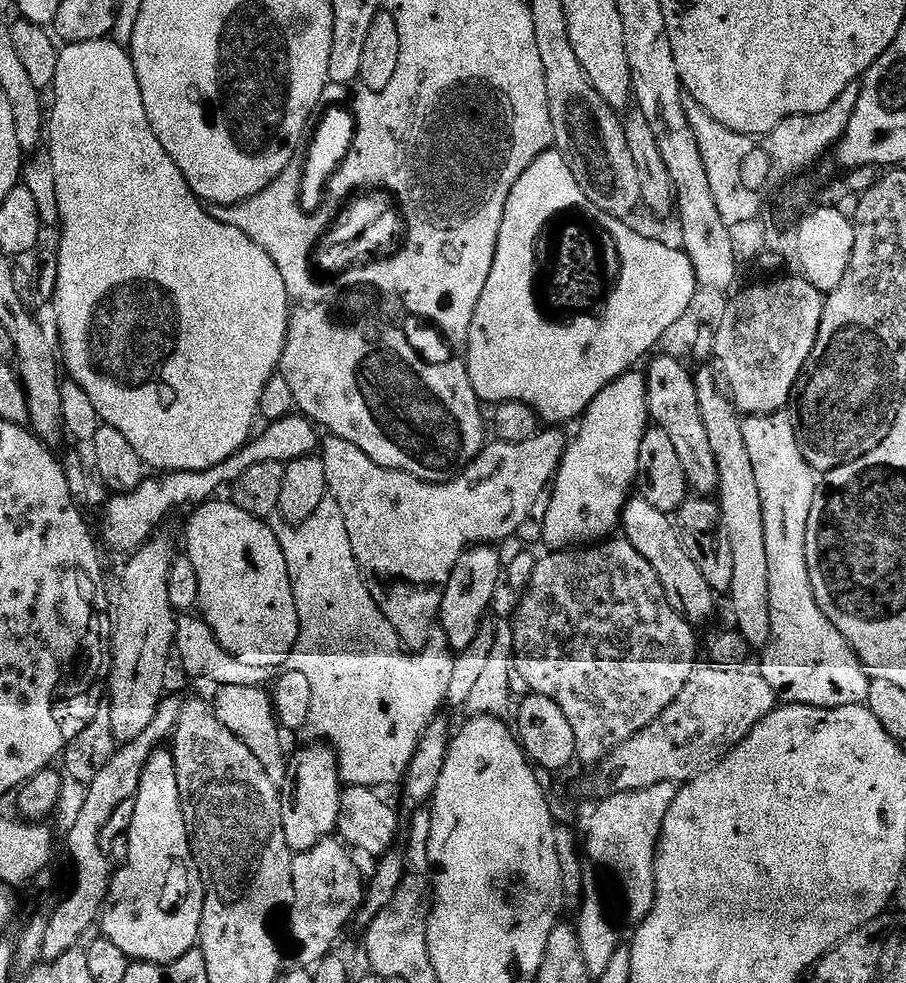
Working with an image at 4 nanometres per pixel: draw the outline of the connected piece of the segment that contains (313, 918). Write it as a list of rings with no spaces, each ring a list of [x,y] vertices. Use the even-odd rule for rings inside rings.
[[[329,838],[318,842],[318,846],[310,850],[295,853],[292,857],[292,936],[300,947],[301,965],[315,966],[324,960],[333,951],[332,943],[339,938],[340,931],[350,924],[357,908],[364,902],[366,880],[365,877],[364,880],[360,877],[360,868],[352,861],[351,855],[353,853],[339,839]]]

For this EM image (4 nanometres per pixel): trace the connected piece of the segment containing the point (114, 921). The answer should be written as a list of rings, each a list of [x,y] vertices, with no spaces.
[[[157,747],[156,751],[149,754],[135,800],[137,806],[130,831],[130,848],[126,851],[128,865],[121,872],[117,871],[109,883],[106,903],[102,909],[102,932],[133,961],[169,964],[197,947],[206,884],[196,858],[192,855],[192,842],[178,794],[176,763],[167,747]]]

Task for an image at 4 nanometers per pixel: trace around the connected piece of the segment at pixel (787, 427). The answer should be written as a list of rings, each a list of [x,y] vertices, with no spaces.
[[[787,411],[770,412],[767,414],[748,414],[741,419],[742,438],[746,438],[746,451],[750,454],[750,466],[754,468],[754,482],[758,484],[758,494],[762,500],[762,522],[764,523],[764,534],[766,536],[766,567],[770,570],[770,642],[762,650],[764,656],[758,660],[758,667],[761,674],[770,682],[770,690],[774,690],[777,701],[786,704],[805,704],[815,708],[841,708],[842,706],[854,706],[855,704],[864,704],[868,698],[869,673],[864,664],[856,657],[856,652],[842,638],[838,626],[822,614],[818,602],[814,598],[814,590],[810,586],[810,570],[806,566],[806,522],[810,518],[810,506],[812,499],[816,497],[818,491],[818,476],[812,467],[804,461],[804,455],[800,450],[800,444],[796,441],[796,425]]]

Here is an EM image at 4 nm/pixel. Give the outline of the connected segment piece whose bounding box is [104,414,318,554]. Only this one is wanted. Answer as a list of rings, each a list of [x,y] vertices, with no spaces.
[[[289,414],[282,417],[281,420],[273,420],[267,425],[268,429],[259,436],[253,435],[247,444],[236,451],[230,458],[226,458],[226,462],[222,462],[217,468],[208,468],[205,472],[169,472],[161,475],[161,480],[152,480],[152,478],[145,478],[145,480],[131,490],[121,491],[108,505],[104,508],[104,540],[116,552],[124,552],[123,554],[131,554],[140,548],[142,545],[148,543],[153,539],[156,527],[171,514],[175,508],[182,504],[192,503],[192,506],[199,506],[215,497],[216,492],[220,488],[220,484],[231,486],[236,483],[237,478],[246,470],[250,470],[250,466],[254,466],[258,462],[278,462],[286,465],[292,460],[298,458],[306,458],[313,455],[318,448],[318,440],[316,444],[316,432],[318,433],[317,425],[313,424],[307,416],[303,414]]]

